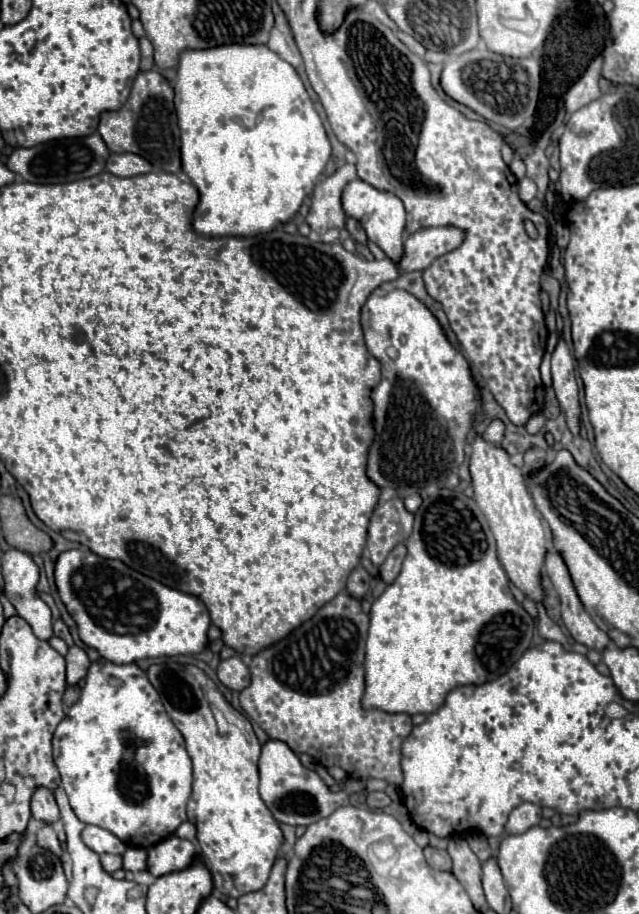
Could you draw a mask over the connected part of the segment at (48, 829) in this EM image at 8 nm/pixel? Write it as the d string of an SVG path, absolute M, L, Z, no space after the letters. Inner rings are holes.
M44 824L40 830L38 830L38 844L58 856L62 856L62 848L60 848L60 842L56 838L56 832L50 824Z

